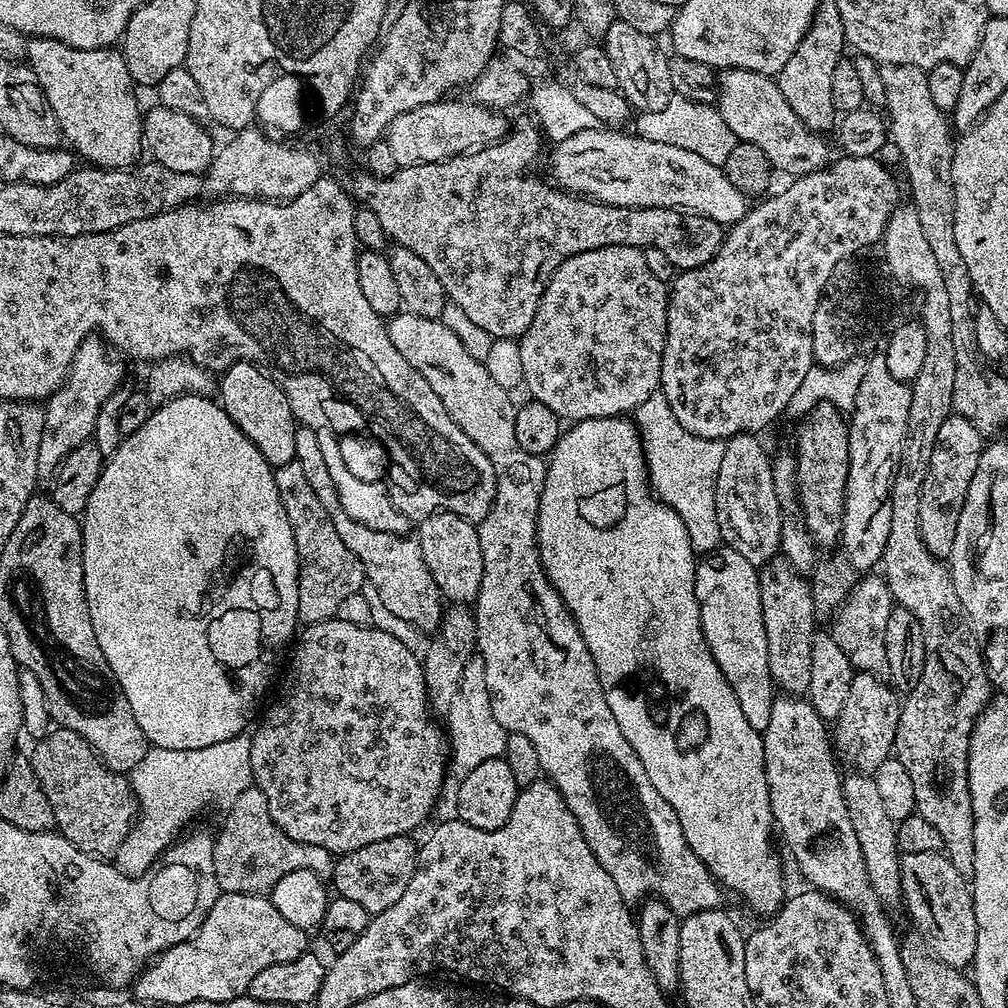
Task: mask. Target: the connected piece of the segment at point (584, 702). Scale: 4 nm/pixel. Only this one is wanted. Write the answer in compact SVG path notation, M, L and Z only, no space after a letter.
M401 310L387 321L387 325L390 342L394 342L398 354L402 354L402 358L406 358L406 362L410 362L410 366L414 366L414 370L418 370L418 374L422 374L422 378L426 378L426 382L430 382L430 390L434 390L434 394L438 394L442 406L446 406L446 414L450 414L450 418L459 426L462 434L466 434L466 438L470 438L470 442L474 442L474 446L478 446L478 450L482 450L482 454L486 454L486 458L490 458L490 466L494 466L496 497L490 506L490 514L486 514L484 521L478 525L480 545L482 546L482 586L478 590L478 598L474 605L476 620L475 651L484 659L486 666L486 686L490 690L490 706L494 710L494 718L498 718L498 722L504 727L505 732L526 734L526 738L530 738L530 742L534 742L534 750L538 750L541 773L551 780L554 787L562 794L570 814L574 814L574 818L582 830L582 838L586 838L586 846L590 846L590 850L594 850L594 858L598 858L598 862L602 862L602 870L606 870L606 874L610 874L610 878L614 878L614 886L618 886L618 894L622 894L624 900L640 902L645 898L652 897L666 902L666 906L670 906L670 910L674 910L677 916L681 918L691 916L693 912L720 908L722 904L720 902L721 885L713 876L711 870L698 858L698 854L694 854L694 850L690 850L690 846L682 834L678 814L674 814L670 802L666 802L666 798L662 798L662 794L658 794L658 790L654 790L654 782L650 782L650 778L646 774L646 766L642 766L638 754L634 754L634 746L630 746L630 742L626 742L622 730L618 730L618 722L614 722L614 714L610 714L610 706L606 706L606 698L602 690L602 682L596 673L594 658L590 658L590 650L586 646L574 618L562 602L558 590L549 582L548 575L544 572L544 567L540 561L540 548L536 545L536 511L540 505L542 486L548 470L541 457L526 454L526 450L522 450L522 446L518 446L518 437L514 435L514 418L516 417L517 405L512 404L511 398L508 397L511 396L509 389L498 386L498 382L494 382L494 378L490 378L490 370L486 370L484 361L474 358L462 344L462 338L444 325L440 318L431 320Z

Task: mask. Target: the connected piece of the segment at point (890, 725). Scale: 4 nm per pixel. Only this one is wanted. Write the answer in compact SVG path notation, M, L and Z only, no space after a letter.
M869 672L853 675L850 698L846 698L846 706L834 722L834 748L842 760L844 755L845 762L852 764L848 766L854 766L857 772L872 774L893 755L901 703L891 683L881 677Z

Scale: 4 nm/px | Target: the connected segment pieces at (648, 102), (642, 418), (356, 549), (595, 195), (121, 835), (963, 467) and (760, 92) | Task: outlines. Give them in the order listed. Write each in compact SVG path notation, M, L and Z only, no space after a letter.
M615 20L610 30L602 38L602 47L614 62L616 88L625 97L637 113L666 110L674 93L670 84L669 53L659 48L657 37L647 36L626 22Z
M659 390L636 407L634 423L644 441L648 482L656 499L670 505L683 518L697 553L717 551L722 541L716 513L716 483L718 470L722 467L725 441L690 434L690 430L674 418L670 402L666 402L663 392Z
M300 426L296 429L294 450L298 466L306 473L306 478L314 490L314 495L322 506L326 506L326 514L330 522L334 522L334 530L338 530L338 538L346 542L346 550L354 554L362 562L367 583L372 584L371 591L395 617L410 622L421 633L432 634L440 626L440 620L446 611L445 601L440 595L438 586L426 566L426 558L422 558L419 539L409 538L407 535L395 536L392 533L383 533L372 530L361 522L352 521L350 515L342 508L339 502L338 491L334 481L326 470L325 459L322 458L321 448L318 447L318 438L315 428Z
M601 126L594 130L582 130L570 138L559 141L552 152L552 176L556 187L597 200L600 204L613 204L619 208L679 208L681 212L695 212L725 226L737 224L750 209L749 197L744 196L726 178L723 167L706 162L701 155L680 146L667 145L666 142L647 140L639 134L617 130L615 127Z
M53 727L48 735L35 741L33 748L32 769L42 790L46 790L46 798L50 798L50 810L54 810L60 835L86 854L115 857L138 815L131 779L123 772L110 770L74 730Z
M955 414L948 416L938 429L934 454L930 454L930 470L926 470L926 482L922 482L922 494L918 498L922 542L926 542L926 550L930 550L932 556L948 558L952 555L958 518L962 518L962 506L970 490L970 481L974 479L974 470L978 470L985 443L985 437L969 420Z
M741 68L723 69L717 77L716 109L737 141L758 146L775 171L795 178L831 163L833 154L823 135L809 130L783 97L773 77Z

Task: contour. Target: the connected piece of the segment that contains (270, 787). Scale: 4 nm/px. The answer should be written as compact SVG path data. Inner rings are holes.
M342 619L327 620L317 624L309 624L299 633L291 649L292 661L288 664L288 681L284 684L284 693L268 708L264 717L259 717L255 725L256 732L251 733L250 770L252 784L262 790L266 796L266 806L270 806L270 818L294 842L306 842L310 846L322 846L322 850L344 856L347 852L362 850L362 846L370 846L370 842L382 842L386 838L406 836L415 833L415 828L427 818L440 796L440 787L444 784L444 768L446 772L446 736L438 725L432 721L434 712L429 707L427 695L416 696L416 682L424 675L424 666L419 655L413 649L403 645L398 638L384 633L366 624L355 624Z

